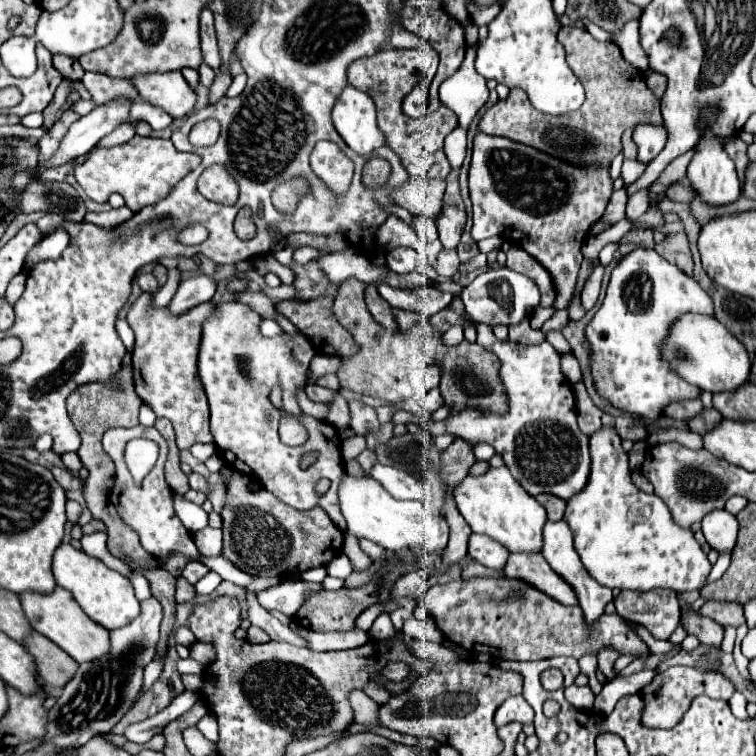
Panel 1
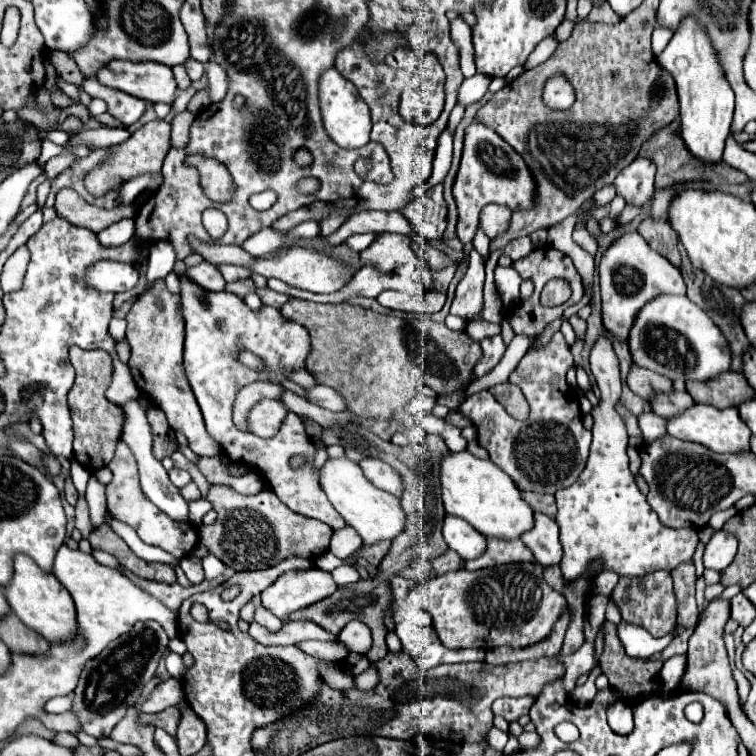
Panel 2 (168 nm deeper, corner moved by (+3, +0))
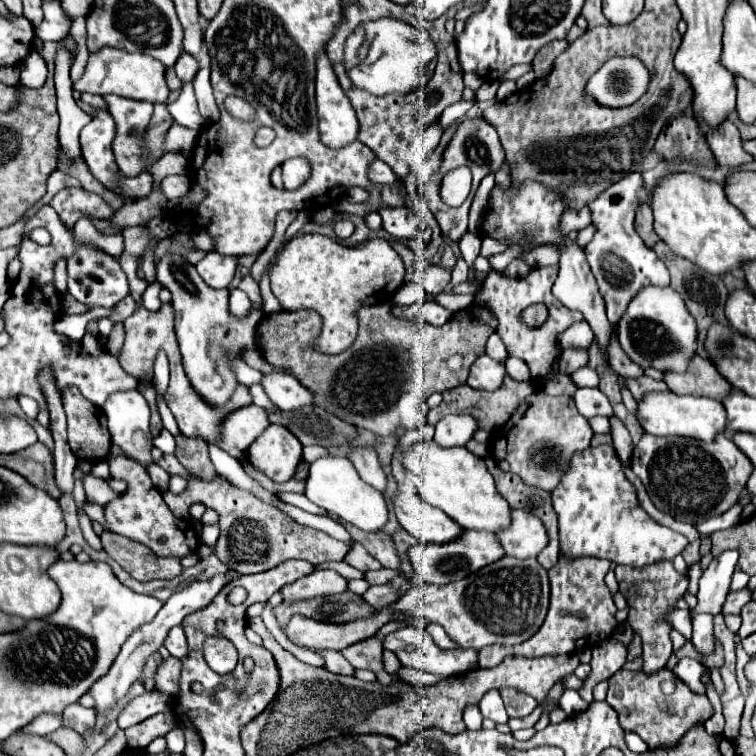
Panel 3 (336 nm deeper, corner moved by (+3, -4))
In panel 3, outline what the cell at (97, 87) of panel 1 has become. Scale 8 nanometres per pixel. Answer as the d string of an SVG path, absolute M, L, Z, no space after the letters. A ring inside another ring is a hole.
M106 95L104 99L108 103L110 115L116 121L116 163L126 177L136 177L148 165L148 147L144 135L152 117L152 105L146 101L134 101L116 95Z

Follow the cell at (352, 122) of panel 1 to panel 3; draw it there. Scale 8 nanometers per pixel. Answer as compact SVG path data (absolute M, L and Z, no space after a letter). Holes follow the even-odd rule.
M324 51L316 59L316 103L320 139L328 147L344 147L358 137L356 113L344 95Z

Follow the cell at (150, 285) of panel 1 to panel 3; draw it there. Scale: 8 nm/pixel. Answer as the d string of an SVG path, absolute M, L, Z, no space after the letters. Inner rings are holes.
M82 247L78 249L78 253L74 253L74 257L68 257L66 263L68 263L66 267L68 269L68 293L76 301L88 307L114 307L128 295L126 275L114 257L98 249Z

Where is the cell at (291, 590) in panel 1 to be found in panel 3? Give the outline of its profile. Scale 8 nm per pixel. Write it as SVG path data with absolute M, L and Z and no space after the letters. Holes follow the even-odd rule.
M314 569L310 575L282 589L284 601L302 601L320 595L334 595L348 589L348 581L332 569Z

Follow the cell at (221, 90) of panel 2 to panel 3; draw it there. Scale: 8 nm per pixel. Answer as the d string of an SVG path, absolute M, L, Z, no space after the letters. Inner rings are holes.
M200 69L196 73L194 79L194 93L196 93L196 101L198 101L198 109L202 113L202 117L208 123L216 123L220 117L220 109L214 101L214 93L212 93L212 85L210 85L210 69Z

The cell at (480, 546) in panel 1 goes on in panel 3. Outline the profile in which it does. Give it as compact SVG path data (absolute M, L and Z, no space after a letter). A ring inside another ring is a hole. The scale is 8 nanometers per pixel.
M396 491L392 495L392 509L402 529L424 543L452 541L462 533L462 527L454 523L446 513L424 503L418 495L406 495Z

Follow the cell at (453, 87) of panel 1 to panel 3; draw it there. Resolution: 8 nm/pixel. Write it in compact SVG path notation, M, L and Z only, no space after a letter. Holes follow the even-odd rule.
M484 81L481 87L475 92L478 101L494 99L500 85L499 81Z

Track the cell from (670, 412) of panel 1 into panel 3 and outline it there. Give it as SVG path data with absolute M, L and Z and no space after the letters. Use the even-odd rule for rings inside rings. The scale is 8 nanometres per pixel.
M612 333L610 337L610 345L608 345L608 361L610 361L610 367L618 373L618 375L624 375L624 377L640 377L642 375L642 369L638 365L634 365L634 361L630 361L630 357L626 357L626 353L622 351L622 347L618 345L618 339L616 335Z

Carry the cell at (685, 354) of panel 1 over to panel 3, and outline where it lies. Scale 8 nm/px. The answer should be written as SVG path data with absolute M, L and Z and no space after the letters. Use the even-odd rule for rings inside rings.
M648 285L646 289L640 289L616 323L616 333L626 355L640 367L684 373L688 361L696 353L696 321L686 309L680 293L672 287Z

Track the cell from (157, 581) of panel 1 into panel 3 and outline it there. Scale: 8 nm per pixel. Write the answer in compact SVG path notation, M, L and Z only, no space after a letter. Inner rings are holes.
M110 531L102 533L104 551L126 571L130 577L138 581L150 579L174 579L182 573L182 565L178 557L158 557L146 545L138 541L130 541L128 537L114 535Z

